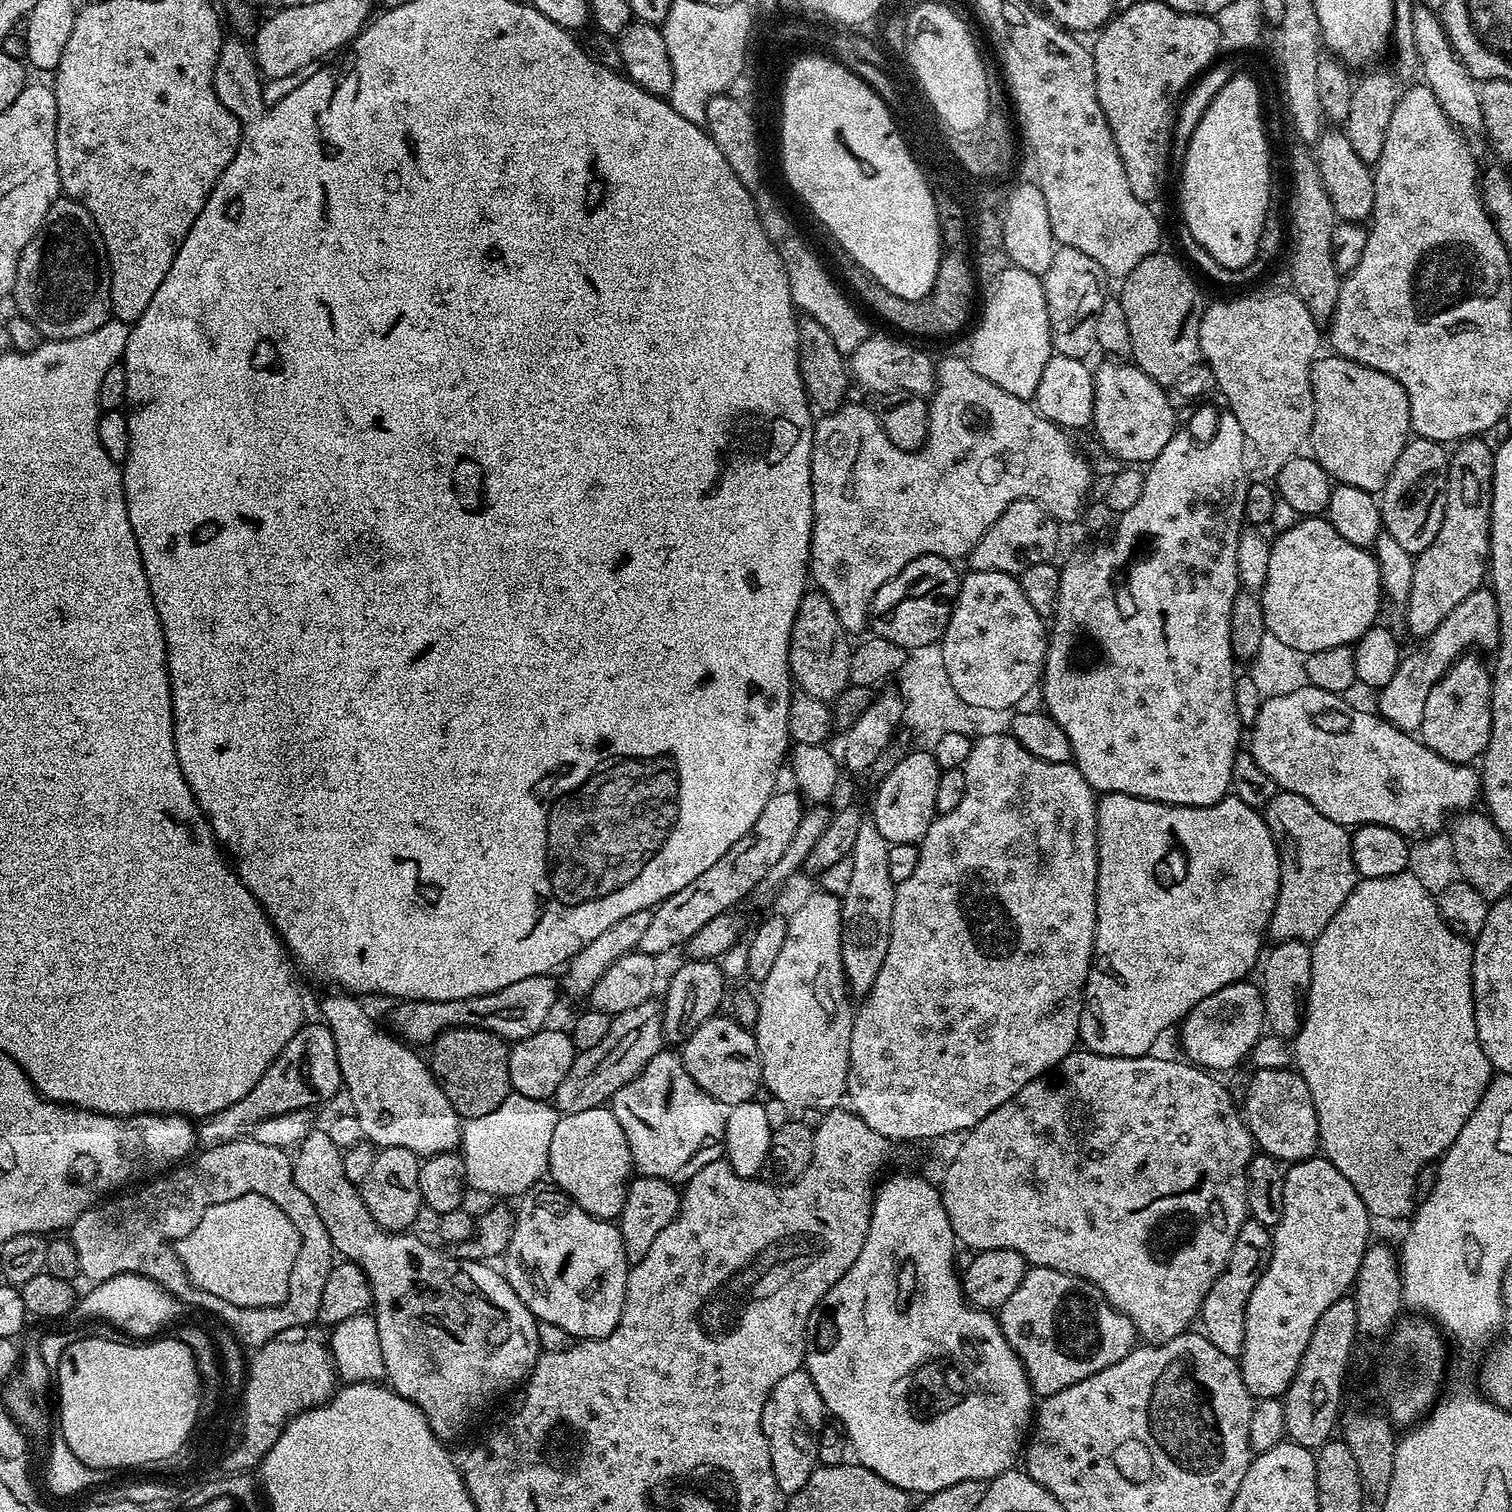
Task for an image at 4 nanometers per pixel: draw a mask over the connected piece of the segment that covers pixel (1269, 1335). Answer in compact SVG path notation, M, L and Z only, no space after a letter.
M1323 1154L1312 1156L1309 1160L1295 1161L1285 1171L1282 1198L1284 1199L1282 1218L1278 1222L1278 1226L1271 1229L1272 1257L1262 1274L1262 1278L1258 1278L1258 1286L1254 1286L1254 1294L1250 1294L1250 1302L1246 1302L1246 1338L1238 1357L1242 1382L1246 1382L1246 1390L1256 1400L1275 1400L1283 1397L1284 1393L1288 1391L1290 1382L1302 1362L1304 1351L1310 1342L1312 1331L1318 1322L1318 1318L1322 1318L1322 1314L1326 1314L1326 1310L1330 1310L1330 1306L1334 1306L1334 1302L1345 1299L1349 1295L1350 1289L1356 1283L1358 1266L1362 1266L1364 1251L1370 1247L1370 1239L1368 1240L1368 1220L1370 1221L1370 1214L1366 1210L1362 1198L1358 1198L1358 1190L1354 1190L1354 1186L1350 1186L1350 1181L1343 1176L1342 1170L1338 1170L1338 1166L1334 1166Z

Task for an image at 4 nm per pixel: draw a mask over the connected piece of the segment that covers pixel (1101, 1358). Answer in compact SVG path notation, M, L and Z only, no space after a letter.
M1029 1267L1018 1290L998 1309L1000 1329L1016 1353L1033 1393L1043 1398L1114 1366L1138 1340L1136 1327L1090 1282L1049 1268Z

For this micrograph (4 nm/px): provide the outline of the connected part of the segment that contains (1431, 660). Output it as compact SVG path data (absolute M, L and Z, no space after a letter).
M1487 587L1476 589L1470 598L1466 598L1423 641L1424 648L1412 652L1401 659L1398 670L1394 670L1394 678L1386 682L1386 686L1379 689L1380 708L1379 715L1389 720L1396 728L1413 734L1419 733L1422 726L1422 710L1426 706L1426 698L1430 698L1430 690L1446 674L1446 670L1465 655L1477 644L1480 648L1495 649L1500 642L1500 619L1498 618L1498 606L1496 595Z

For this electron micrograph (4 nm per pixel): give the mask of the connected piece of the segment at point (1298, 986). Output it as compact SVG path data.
M1282 940L1271 945L1273 948L1267 949L1266 955L1262 960L1262 968L1264 964L1264 980L1262 979L1262 991L1264 993L1264 1019L1270 1032L1275 1036L1285 1038L1295 1038L1300 1032L1300 1026L1304 1023L1304 1009L1308 1003L1308 991L1310 990L1310 970L1312 969L1312 949L1303 940Z

